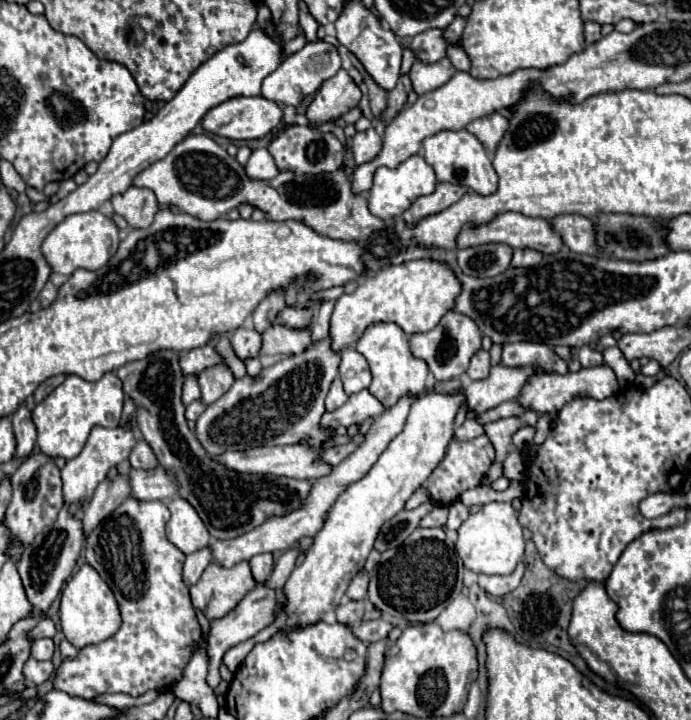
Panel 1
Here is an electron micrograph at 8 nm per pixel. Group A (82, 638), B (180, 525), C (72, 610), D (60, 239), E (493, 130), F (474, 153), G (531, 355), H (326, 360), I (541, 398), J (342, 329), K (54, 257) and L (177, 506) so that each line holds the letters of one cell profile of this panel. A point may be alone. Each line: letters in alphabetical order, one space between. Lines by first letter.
A C
B L
D K
E
F
G
H
I
J

